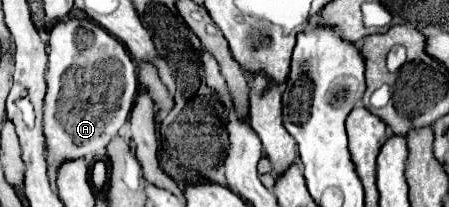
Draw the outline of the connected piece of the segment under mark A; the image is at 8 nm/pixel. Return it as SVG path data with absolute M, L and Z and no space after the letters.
M67 18L49 32L49 66L43 124L49 170L57 172L63 160L103 156L109 140L127 122L139 92L137 64L125 46L89 18Z

